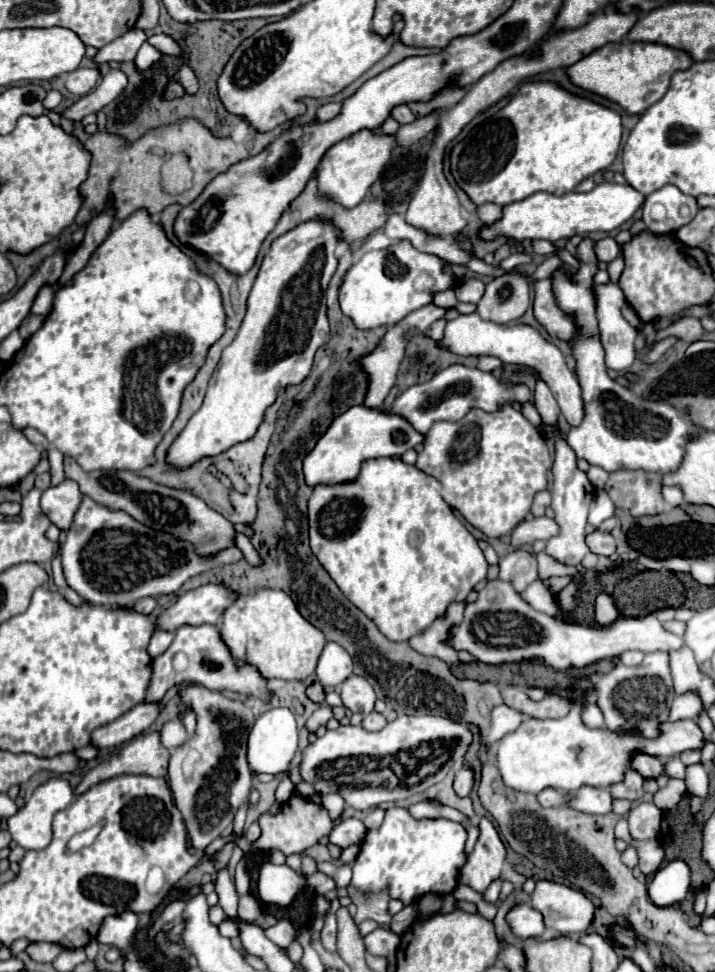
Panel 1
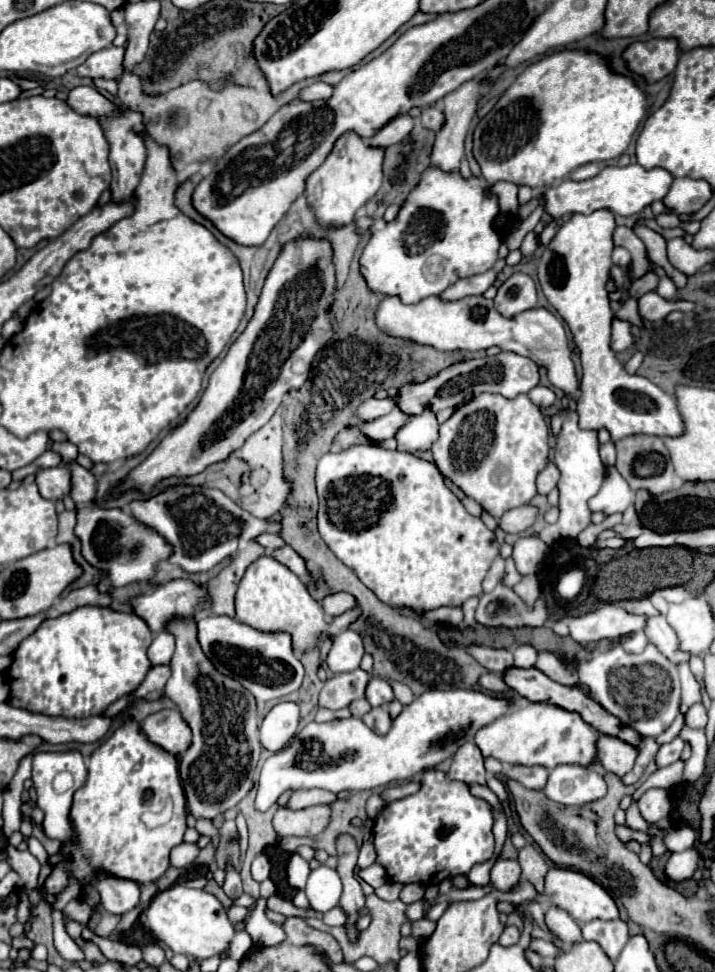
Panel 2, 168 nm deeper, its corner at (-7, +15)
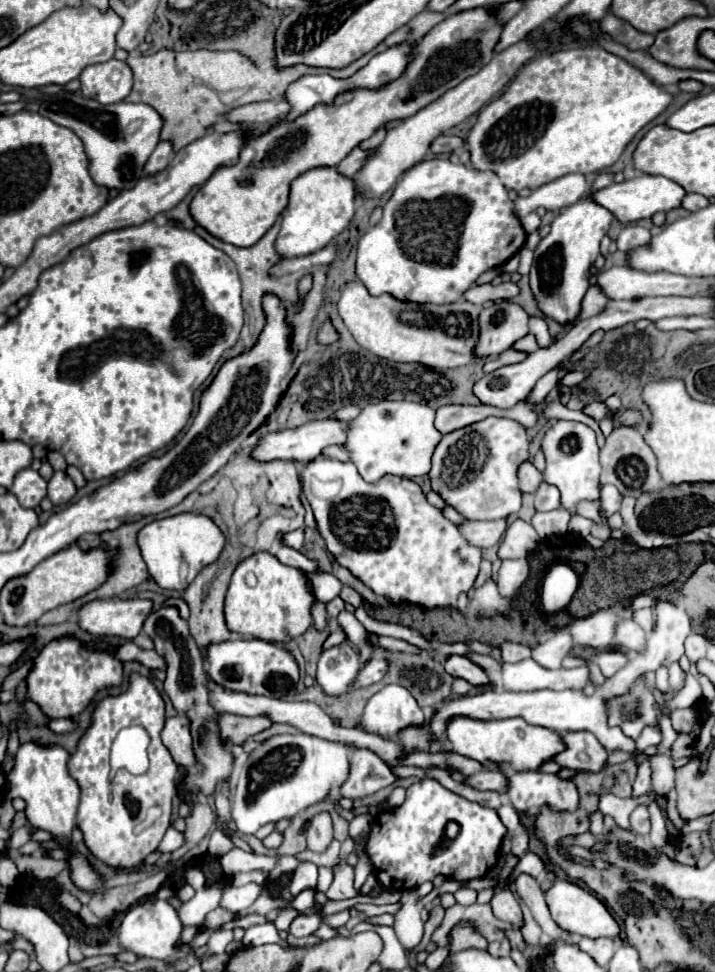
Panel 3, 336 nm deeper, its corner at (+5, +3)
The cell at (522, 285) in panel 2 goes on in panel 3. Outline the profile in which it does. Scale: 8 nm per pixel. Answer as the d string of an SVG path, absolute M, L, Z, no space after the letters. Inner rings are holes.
M498 301L480 311L478 325L480 337L474 347L474 357L500 355L528 335L528 313L514 301Z

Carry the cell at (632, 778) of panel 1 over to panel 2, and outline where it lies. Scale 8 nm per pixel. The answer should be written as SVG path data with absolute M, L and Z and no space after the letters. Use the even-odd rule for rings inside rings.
M602 735L598 739L600 765L618 777L624 777L628 771L632 771L636 757L638 757L638 747L632 747L624 741L620 741L616 737L608 737L608 735Z

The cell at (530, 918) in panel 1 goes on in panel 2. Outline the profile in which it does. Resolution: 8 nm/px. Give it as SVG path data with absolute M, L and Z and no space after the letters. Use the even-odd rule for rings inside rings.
M552 905L544 913L544 923L568 947L580 939L580 927L578 927L578 923L568 913L564 913L564 909L560 909L556 905Z

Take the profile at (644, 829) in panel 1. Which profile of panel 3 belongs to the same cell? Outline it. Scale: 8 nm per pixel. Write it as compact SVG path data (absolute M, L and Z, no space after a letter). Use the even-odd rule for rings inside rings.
M638 805L630 813L630 827L632 827L632 831L636 831L640 835L648 835L650 833L650 817L648 817L646 805Z

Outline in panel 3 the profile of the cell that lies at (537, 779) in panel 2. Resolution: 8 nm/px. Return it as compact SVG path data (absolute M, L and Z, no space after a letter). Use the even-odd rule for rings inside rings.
M498 769L480 771L480 773L472 775L472 777L468 777L466 785L474 787L478 791L498 791L498 793L506 793L506 789L508 789L508 781Z

